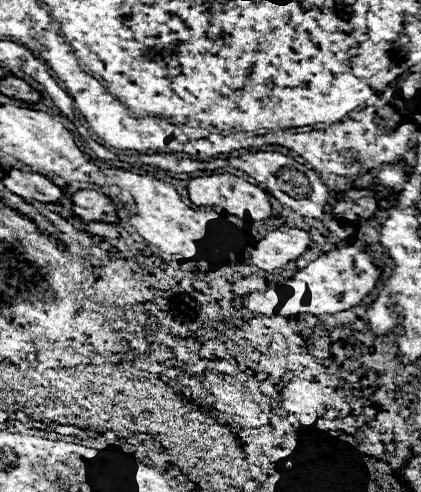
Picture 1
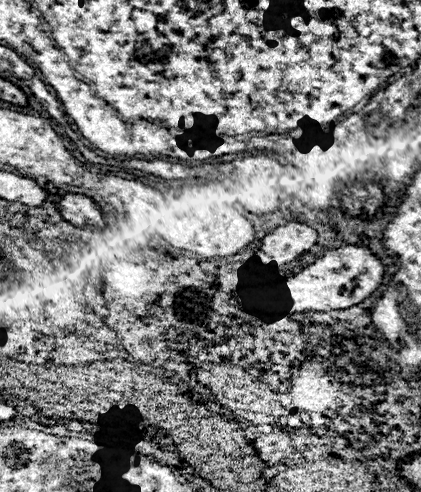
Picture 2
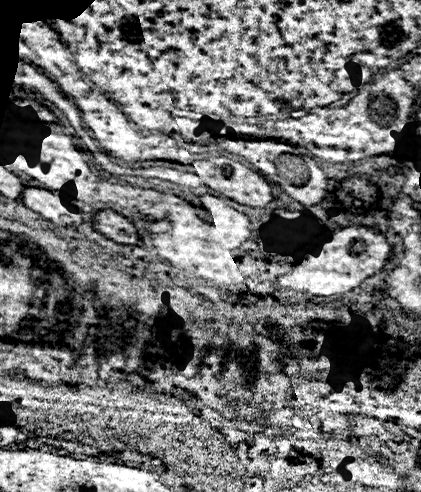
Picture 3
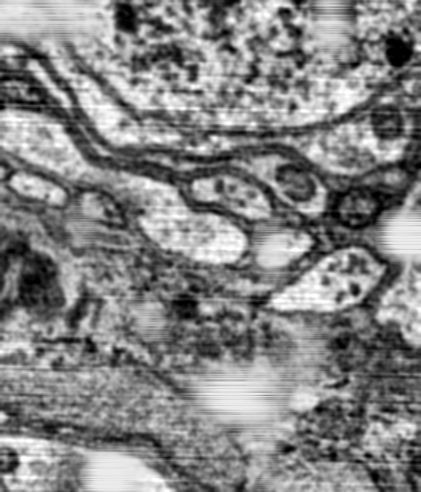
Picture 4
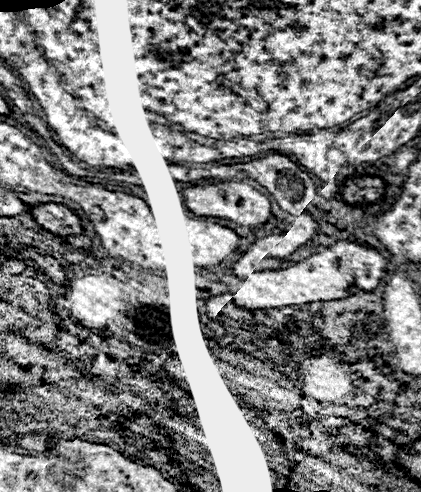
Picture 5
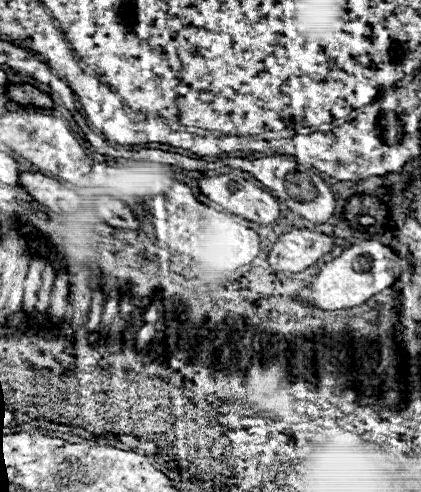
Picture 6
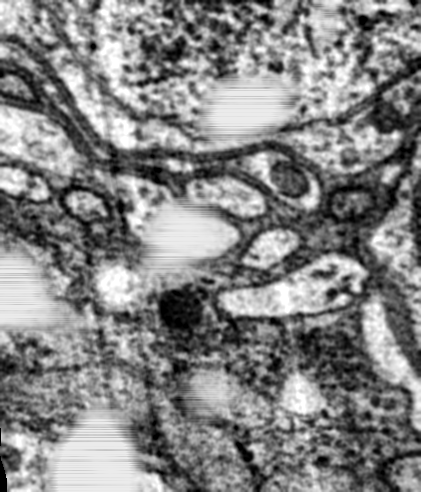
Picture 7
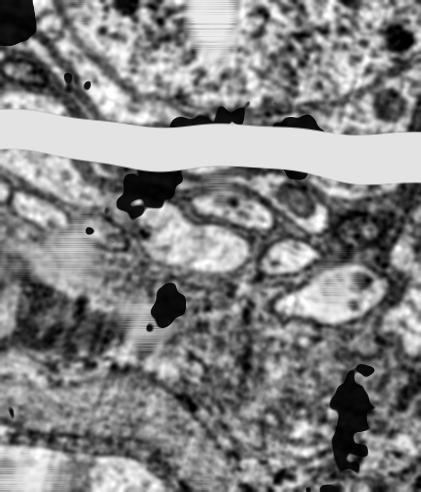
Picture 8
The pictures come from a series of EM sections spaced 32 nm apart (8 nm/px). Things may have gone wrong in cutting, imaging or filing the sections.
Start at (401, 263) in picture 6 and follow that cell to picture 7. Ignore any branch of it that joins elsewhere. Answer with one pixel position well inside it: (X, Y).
(334, 280)

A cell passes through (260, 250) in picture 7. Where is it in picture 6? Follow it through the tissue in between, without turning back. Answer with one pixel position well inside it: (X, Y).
(298, 250)

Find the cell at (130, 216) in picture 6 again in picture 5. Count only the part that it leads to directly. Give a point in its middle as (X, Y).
(61, 220)

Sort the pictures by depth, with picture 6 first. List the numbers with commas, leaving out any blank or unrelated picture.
6, 3, 8, 4, 1, 2, 7, 5

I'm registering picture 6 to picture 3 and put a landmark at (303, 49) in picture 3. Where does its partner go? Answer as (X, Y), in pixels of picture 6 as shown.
(309, 65)

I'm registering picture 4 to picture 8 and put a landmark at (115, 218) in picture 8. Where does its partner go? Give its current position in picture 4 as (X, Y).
(117, 195)

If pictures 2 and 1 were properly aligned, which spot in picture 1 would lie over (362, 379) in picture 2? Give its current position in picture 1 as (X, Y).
(352, 383)

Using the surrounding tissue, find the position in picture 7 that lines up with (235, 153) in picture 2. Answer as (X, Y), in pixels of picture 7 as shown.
(245, 148)

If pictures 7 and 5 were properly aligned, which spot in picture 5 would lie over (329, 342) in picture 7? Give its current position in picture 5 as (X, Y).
(359, 326)

